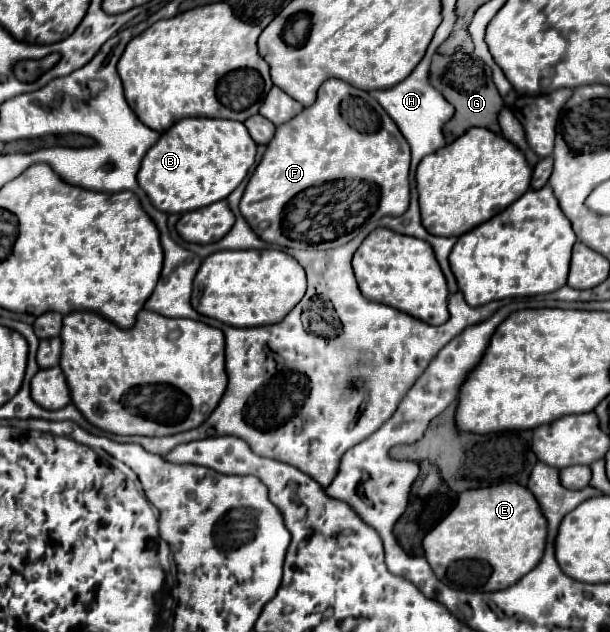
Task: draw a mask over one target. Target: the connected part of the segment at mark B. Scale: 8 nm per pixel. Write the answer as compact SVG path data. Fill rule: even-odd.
M184 117L176 121L170 129L166 129L158 143L150 147L150 151L142 159L142 167L138 171L138 183L148 193L152 205L164 213L188 213L220 199L226 199L248 175L248 169L254 165L256 143L250 137L248 129L240 121L228 119L210 119L210 117Z

